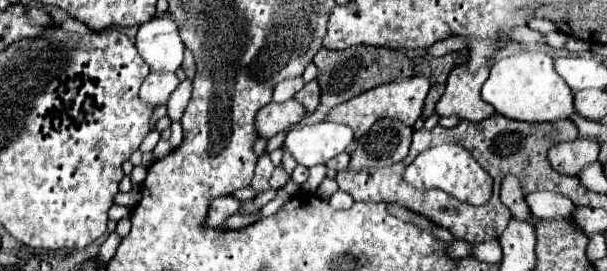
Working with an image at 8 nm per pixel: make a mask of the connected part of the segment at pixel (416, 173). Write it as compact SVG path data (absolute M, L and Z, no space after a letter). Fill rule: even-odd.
M440 144L418 154L414 162L404 170L404 182L422 190L440 188L468 204L484 204L492 196L492 176L470 156L466 148L458 144Z

